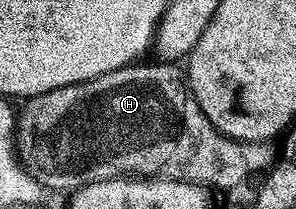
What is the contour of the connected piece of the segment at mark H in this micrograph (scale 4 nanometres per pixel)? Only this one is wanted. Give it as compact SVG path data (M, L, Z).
M138 61L129 67L121 67L112 73L104 73L95 79L89 79L76 85L64 85L60 89L52 89L43 95L36 95L33 99L25 100L23 111L19 110L16 115L16 154L23 167L26 168L31 177L43 188L51 187L54 191L66 191L73 193L79 187L95 183L96 181L108 181L109 179L125 179L127 177L141 177L143 179L174 179L185 183L201 183L207 189L214 187L238 187L249 175L254 175L257 171L265 172L274 166L276 154L274 155L273 142L267 141L240 141L239 139L229 139L214 128L212 121L200 109L196 97L190 91L189 82L184 78L184 71L177 62L174 61Z

